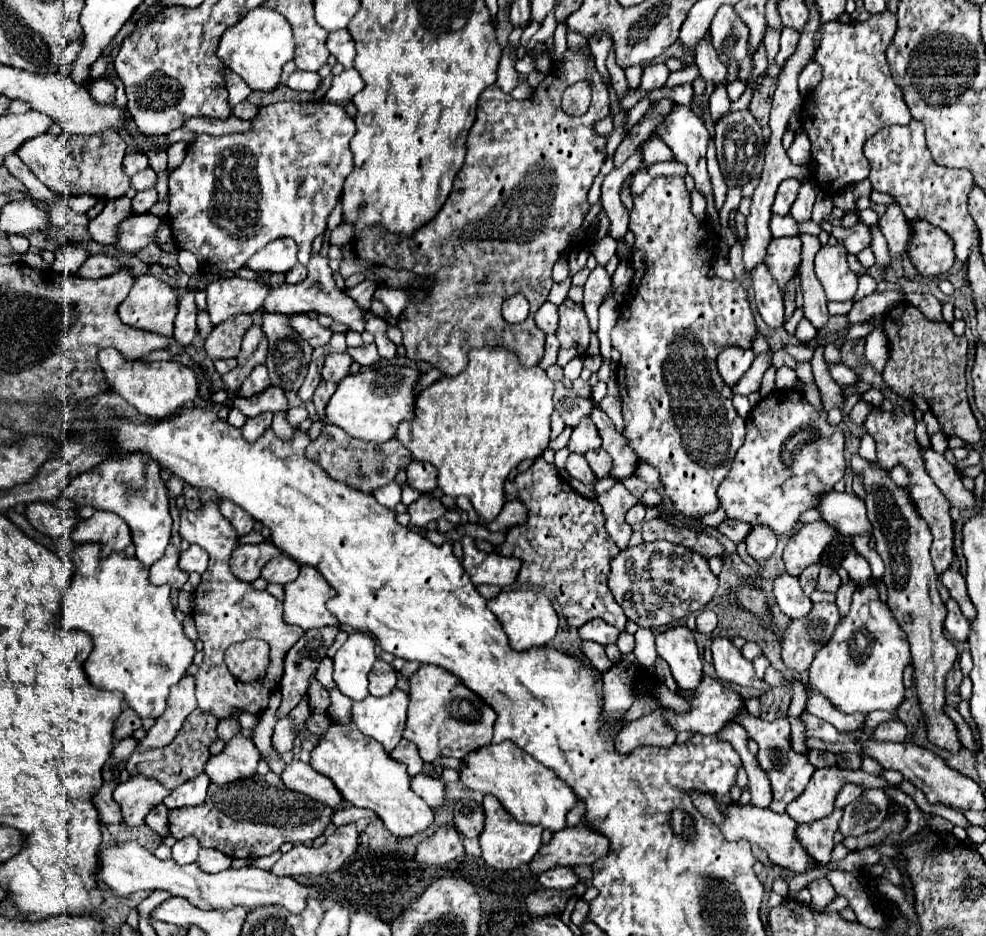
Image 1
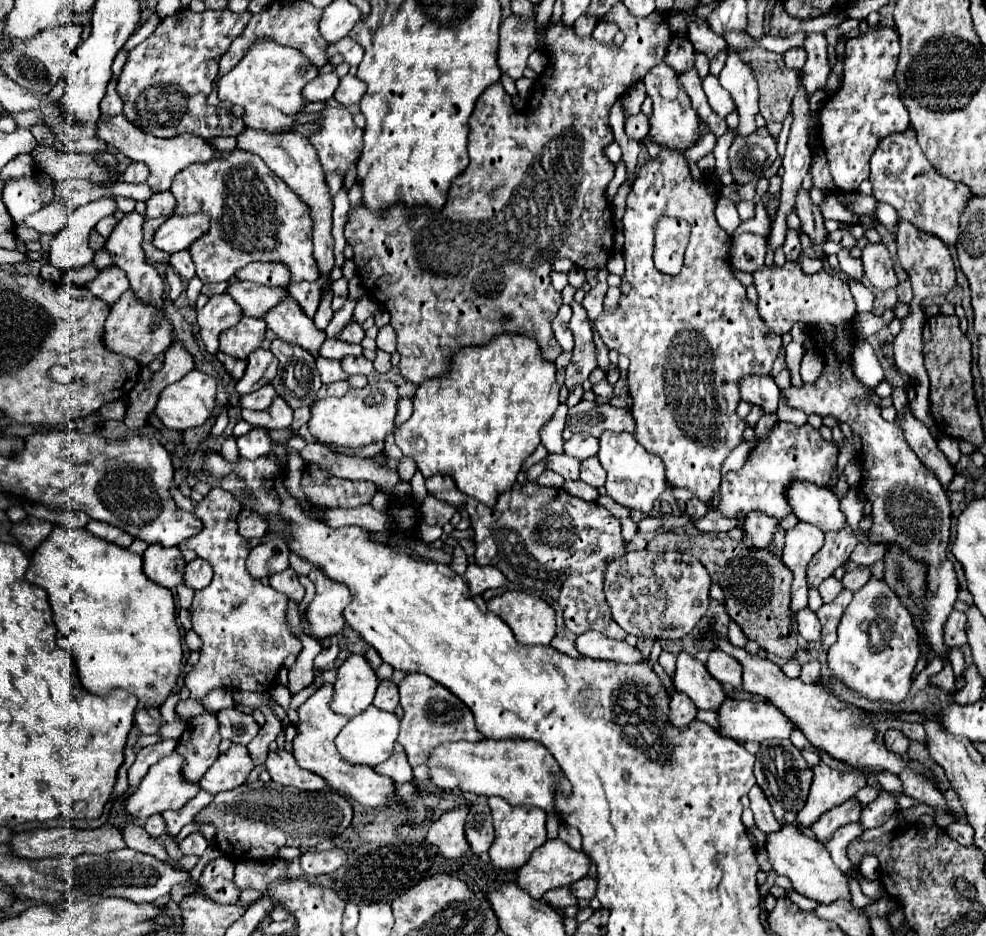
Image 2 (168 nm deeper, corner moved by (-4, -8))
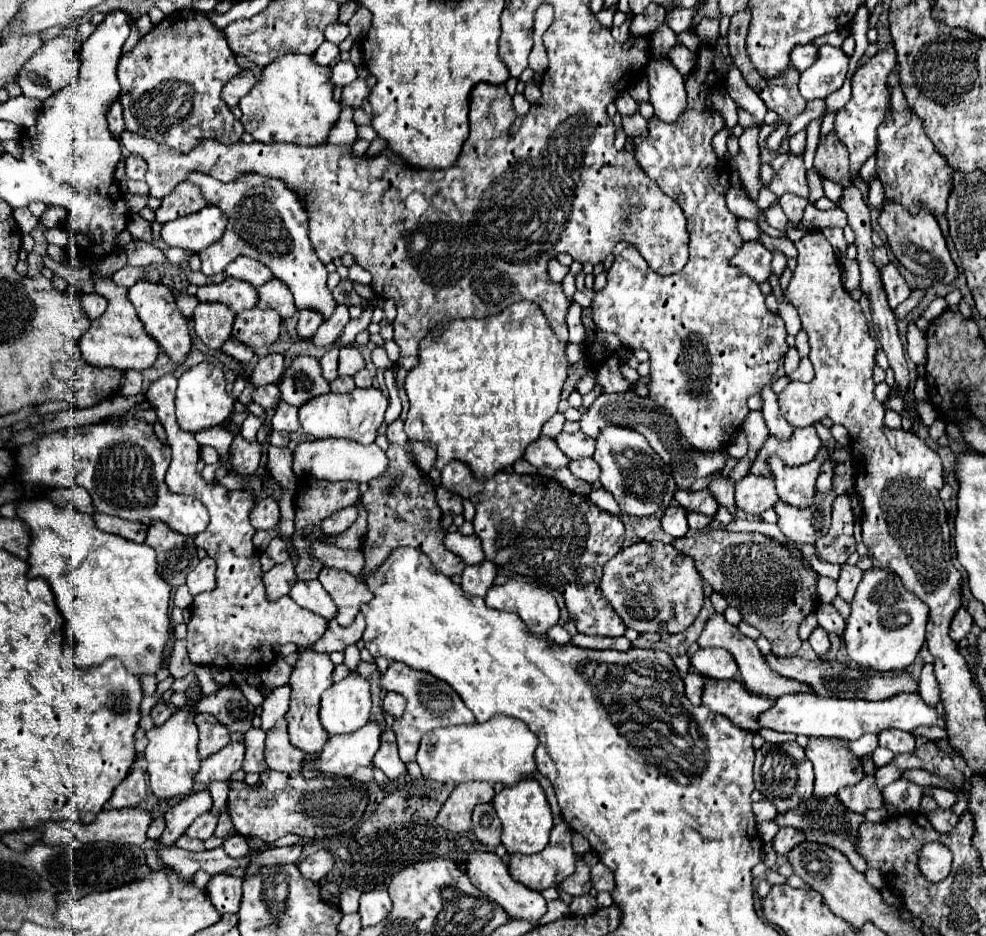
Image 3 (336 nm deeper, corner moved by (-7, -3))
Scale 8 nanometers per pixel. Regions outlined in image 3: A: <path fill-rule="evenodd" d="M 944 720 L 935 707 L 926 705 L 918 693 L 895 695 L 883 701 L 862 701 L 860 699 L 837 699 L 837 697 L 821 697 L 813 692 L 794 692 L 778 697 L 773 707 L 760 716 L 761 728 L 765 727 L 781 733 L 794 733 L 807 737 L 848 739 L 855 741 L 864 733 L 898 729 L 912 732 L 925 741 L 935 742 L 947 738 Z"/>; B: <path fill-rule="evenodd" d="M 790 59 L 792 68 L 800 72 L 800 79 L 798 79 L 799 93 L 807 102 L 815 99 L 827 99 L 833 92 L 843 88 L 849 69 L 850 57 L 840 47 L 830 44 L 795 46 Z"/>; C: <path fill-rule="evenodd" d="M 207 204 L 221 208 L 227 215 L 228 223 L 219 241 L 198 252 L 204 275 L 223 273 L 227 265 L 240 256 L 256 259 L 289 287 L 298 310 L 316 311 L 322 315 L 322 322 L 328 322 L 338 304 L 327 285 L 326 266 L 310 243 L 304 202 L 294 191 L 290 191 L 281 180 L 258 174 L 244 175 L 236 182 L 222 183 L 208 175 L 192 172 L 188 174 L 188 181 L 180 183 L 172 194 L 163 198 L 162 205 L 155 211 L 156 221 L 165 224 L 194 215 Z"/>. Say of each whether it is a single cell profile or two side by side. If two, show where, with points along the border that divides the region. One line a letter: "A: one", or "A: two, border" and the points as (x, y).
A: two, border (942, 725), (923, 724), (911, 731)
B: two, border (820, 46), (816, 59), (800, 72)
C: two, border (188, 181), (190, 180), (199, 188), (208, 203)

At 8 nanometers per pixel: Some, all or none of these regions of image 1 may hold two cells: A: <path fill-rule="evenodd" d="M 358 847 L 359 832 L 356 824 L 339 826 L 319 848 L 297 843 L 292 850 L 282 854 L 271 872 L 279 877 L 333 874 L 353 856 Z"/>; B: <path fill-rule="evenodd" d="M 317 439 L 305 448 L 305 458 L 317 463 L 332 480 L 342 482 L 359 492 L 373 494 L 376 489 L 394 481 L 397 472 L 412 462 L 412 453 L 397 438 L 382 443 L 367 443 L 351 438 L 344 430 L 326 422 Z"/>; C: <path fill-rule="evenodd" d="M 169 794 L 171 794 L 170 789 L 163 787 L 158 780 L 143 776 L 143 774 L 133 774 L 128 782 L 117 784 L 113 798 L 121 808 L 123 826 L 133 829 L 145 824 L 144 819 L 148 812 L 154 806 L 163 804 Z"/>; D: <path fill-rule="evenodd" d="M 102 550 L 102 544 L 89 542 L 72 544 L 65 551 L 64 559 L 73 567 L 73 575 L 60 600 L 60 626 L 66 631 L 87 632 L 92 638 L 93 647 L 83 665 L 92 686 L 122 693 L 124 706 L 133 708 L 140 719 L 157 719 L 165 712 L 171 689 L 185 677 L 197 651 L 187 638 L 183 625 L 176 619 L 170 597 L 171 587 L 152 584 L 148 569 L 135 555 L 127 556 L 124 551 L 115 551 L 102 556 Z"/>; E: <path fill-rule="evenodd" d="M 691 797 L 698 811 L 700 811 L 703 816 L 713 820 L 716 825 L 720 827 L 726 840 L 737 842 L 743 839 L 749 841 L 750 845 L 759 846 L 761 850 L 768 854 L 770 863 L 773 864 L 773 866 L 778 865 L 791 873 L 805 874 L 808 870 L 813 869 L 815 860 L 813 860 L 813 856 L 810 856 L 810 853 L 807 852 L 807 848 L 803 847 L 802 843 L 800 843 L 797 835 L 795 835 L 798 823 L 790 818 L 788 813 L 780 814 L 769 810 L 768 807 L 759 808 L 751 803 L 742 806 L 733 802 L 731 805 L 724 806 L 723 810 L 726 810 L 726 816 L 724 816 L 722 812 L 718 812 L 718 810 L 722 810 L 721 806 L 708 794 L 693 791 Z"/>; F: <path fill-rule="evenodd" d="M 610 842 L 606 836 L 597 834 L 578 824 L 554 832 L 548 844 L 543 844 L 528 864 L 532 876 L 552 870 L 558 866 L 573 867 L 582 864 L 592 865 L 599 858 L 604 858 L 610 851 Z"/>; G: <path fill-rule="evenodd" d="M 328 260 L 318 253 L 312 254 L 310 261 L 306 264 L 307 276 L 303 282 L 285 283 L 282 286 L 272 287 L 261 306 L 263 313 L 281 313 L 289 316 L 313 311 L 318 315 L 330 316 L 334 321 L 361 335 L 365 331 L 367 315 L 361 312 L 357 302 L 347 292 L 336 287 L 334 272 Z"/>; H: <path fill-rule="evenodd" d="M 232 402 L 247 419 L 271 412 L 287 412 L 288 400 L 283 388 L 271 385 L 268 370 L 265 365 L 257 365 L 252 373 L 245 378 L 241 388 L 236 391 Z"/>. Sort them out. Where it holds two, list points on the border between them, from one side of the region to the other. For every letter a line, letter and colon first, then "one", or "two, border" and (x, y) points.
A: one
B: one
C: one
D: one
E: one
F: one
G: one
H: two, border (271, 385), (249, 397), (236, 397)

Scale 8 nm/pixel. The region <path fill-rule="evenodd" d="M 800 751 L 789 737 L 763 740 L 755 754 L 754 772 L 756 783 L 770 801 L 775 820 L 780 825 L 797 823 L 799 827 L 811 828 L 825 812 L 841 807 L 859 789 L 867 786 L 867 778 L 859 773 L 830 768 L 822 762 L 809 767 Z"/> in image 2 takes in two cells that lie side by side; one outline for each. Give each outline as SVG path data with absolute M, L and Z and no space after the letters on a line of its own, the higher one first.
M788 737L763 740L760 750L755 754L756 783L770 801L775 820L780 825L796 823L796 815L806 804L812 784L813 770L807 765L800 751Z
M822 762L811 767L811 770L813 779L808 798L796 815L797 825L804 828L811 828L825 812L841 807L859 789L867 786L867 778L862 774L830 768Z

